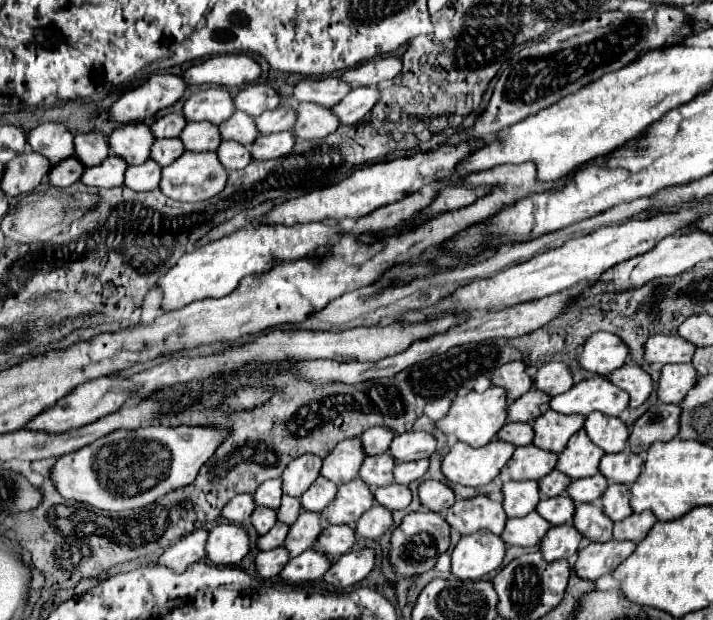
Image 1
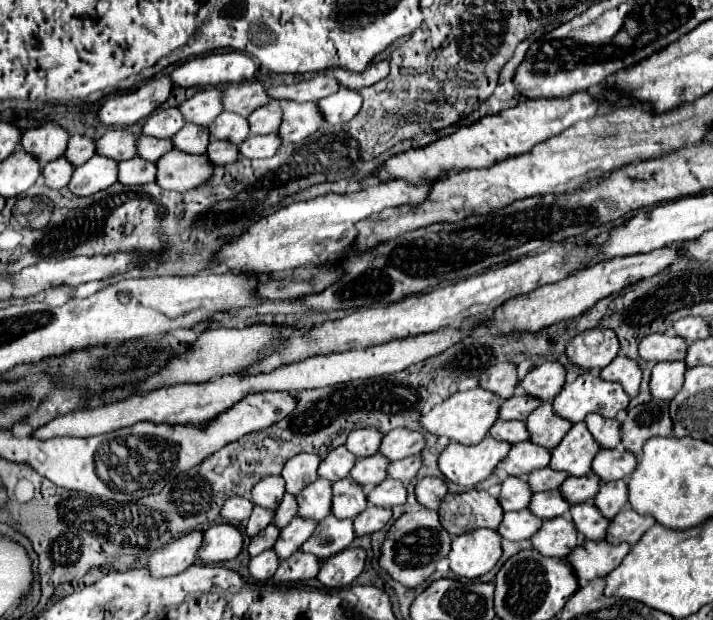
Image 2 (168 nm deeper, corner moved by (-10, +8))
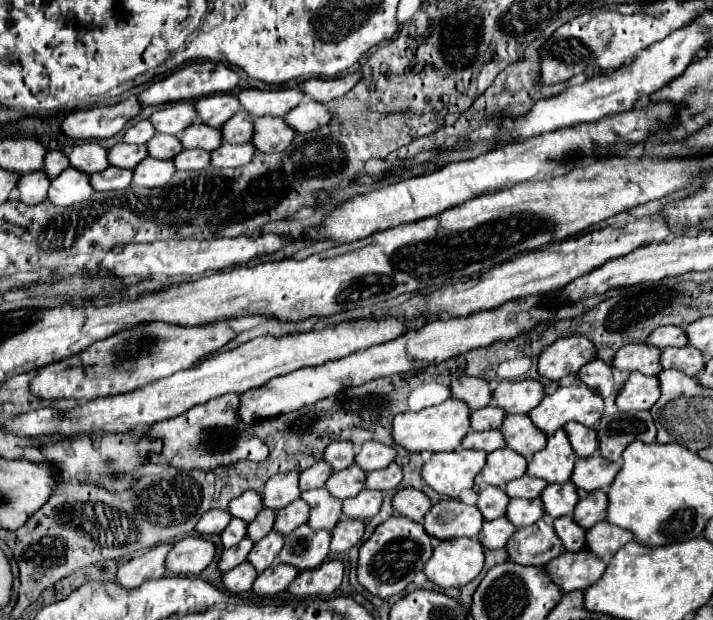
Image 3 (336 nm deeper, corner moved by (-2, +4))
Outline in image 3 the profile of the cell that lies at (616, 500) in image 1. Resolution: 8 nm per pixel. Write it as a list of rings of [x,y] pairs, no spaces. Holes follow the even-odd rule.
[[[594,490],[594,492],[586,494],[574,508],[574,520],[584,528],[592,528],[596,522],[604,520],[606,510],[608,510],[606,498],[608,496],[604,490]]]

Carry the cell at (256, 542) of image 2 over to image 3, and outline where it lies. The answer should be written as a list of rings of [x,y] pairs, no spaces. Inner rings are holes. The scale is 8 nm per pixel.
[[[244,538],[240,544],[232,546],[230,550],[224,550],[224,554],[222,554],[220,562],[218,562],[218,568],[220,568],[222,572],[226,572],[226,570],[232,570],[232,568],[236,568],[238,564],[246,562],[248,552],[252,550],[252,546],[254,546],[254,542],[248,540],[248,538]]]

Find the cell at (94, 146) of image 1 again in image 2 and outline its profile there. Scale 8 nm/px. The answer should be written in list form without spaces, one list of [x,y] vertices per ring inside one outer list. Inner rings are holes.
[[[72,136],[68,140],[68,148],[64,152],[64,158],[72,166],[82,166],[92,156],[94,156],[94,140],[90,140],[86,136]]]

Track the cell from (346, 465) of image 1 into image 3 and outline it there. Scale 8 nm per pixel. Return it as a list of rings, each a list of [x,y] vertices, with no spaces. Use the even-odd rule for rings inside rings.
[[[320,460],[312,468],[308,468],[300,474],[300,490],[322,488],[326,484],[328,476],[332,476],[332,468],[328,468],[326,460]]]

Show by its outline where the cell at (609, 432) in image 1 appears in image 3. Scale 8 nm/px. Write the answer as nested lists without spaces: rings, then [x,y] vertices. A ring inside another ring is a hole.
[[[572,420],[564,426],[564,430],[568,434],[568,440],[570,440],[576,456],[588,458],[598,450],[600,442],[596,440],[596,430],[594,428],[584,428],[584,424],[576,424]]]

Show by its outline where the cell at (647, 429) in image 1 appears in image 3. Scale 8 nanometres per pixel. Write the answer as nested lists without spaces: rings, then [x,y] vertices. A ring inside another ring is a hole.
[[[648,410],[616,412],[612,416],[602,416],[596,430],[602,456],[610,462],[620,462],[622,452],[634,440],[642,440],[644,444],[656,442],[656,426]]]

